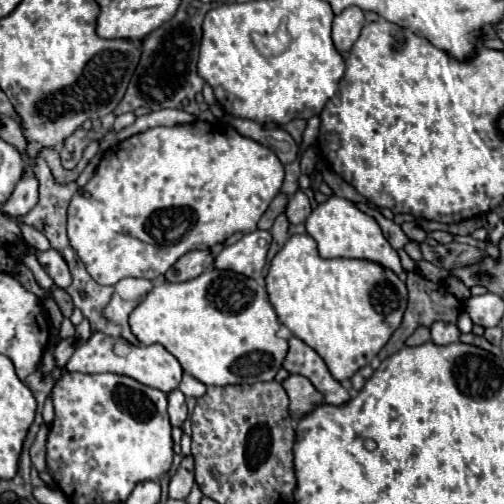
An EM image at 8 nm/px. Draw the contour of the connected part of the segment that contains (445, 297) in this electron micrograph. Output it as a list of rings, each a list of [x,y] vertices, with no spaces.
[[[409,272],[407,274],[407,290],[409,290],[409,304],[407,304],[407,310],[405,310],[405,316],[403,316],[403,322],[401,326],[393,332],[391,340],[385,344],[385,348],[379,352],[379,358],[387,358],[391,354],[395,354],[397,350],[401,350],[405,346],[405,340],[415,332],[417,326],[431,326],[433,322],[437,320],[443,320],[443,322],[455,322],[459,312],[461,312],[461,302],[447,292],[447,288],[443,284],[435,284],[427,278],[423,278],[419,272]]]

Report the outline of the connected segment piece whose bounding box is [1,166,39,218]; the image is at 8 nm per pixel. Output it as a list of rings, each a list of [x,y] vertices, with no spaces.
[[[27,166],[23,172],[23,178],[15,186],[11,198],[3,204],[1,212],[13,218],[19,218],[19,216],[25,216],[37,204],[37,200],[39,200],[39,182],[35,180],[31,166]]]

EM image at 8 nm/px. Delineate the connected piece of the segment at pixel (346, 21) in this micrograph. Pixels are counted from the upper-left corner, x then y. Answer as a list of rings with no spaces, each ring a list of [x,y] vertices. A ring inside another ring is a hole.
[[[351,6],[333,18],[333,44],[339,54],[351,50],[363,28],[363,18],[365,14],[357,6]]]

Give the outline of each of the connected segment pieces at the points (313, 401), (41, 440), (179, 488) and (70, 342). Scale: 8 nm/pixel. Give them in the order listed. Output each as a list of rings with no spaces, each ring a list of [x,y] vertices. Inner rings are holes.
[[[293,374],[283,382],[283,386],[291,400],[289,410],[293,416],[297,414],[297,418],[311,412],[311,408],[315,408],[317,404],[323,404],[323,394],[305,376]]]
[[[43,422],[39,428],[35,442],[33,442],[33,446],[29,448],[29,456],[31,456],[33,466],[35,466],[39,472],[43,472],[43,470],[46,470],[46,440],[48,428],[45,426],[45,422]]]
[[[183,458],[181,466],[177,468],[175,476],[171,478],[171,484],[169,484],[169,498],[173,500],[185,500],[195,484],[195,474],[193,474],[193,458]]]
[[[67,338],[67,340],[61,340],[55,350],[53,350],[53,358],[55,358],[55,368],[63,368],[67,364],[67,360],[71,358],[75,350],[75,338]]]

